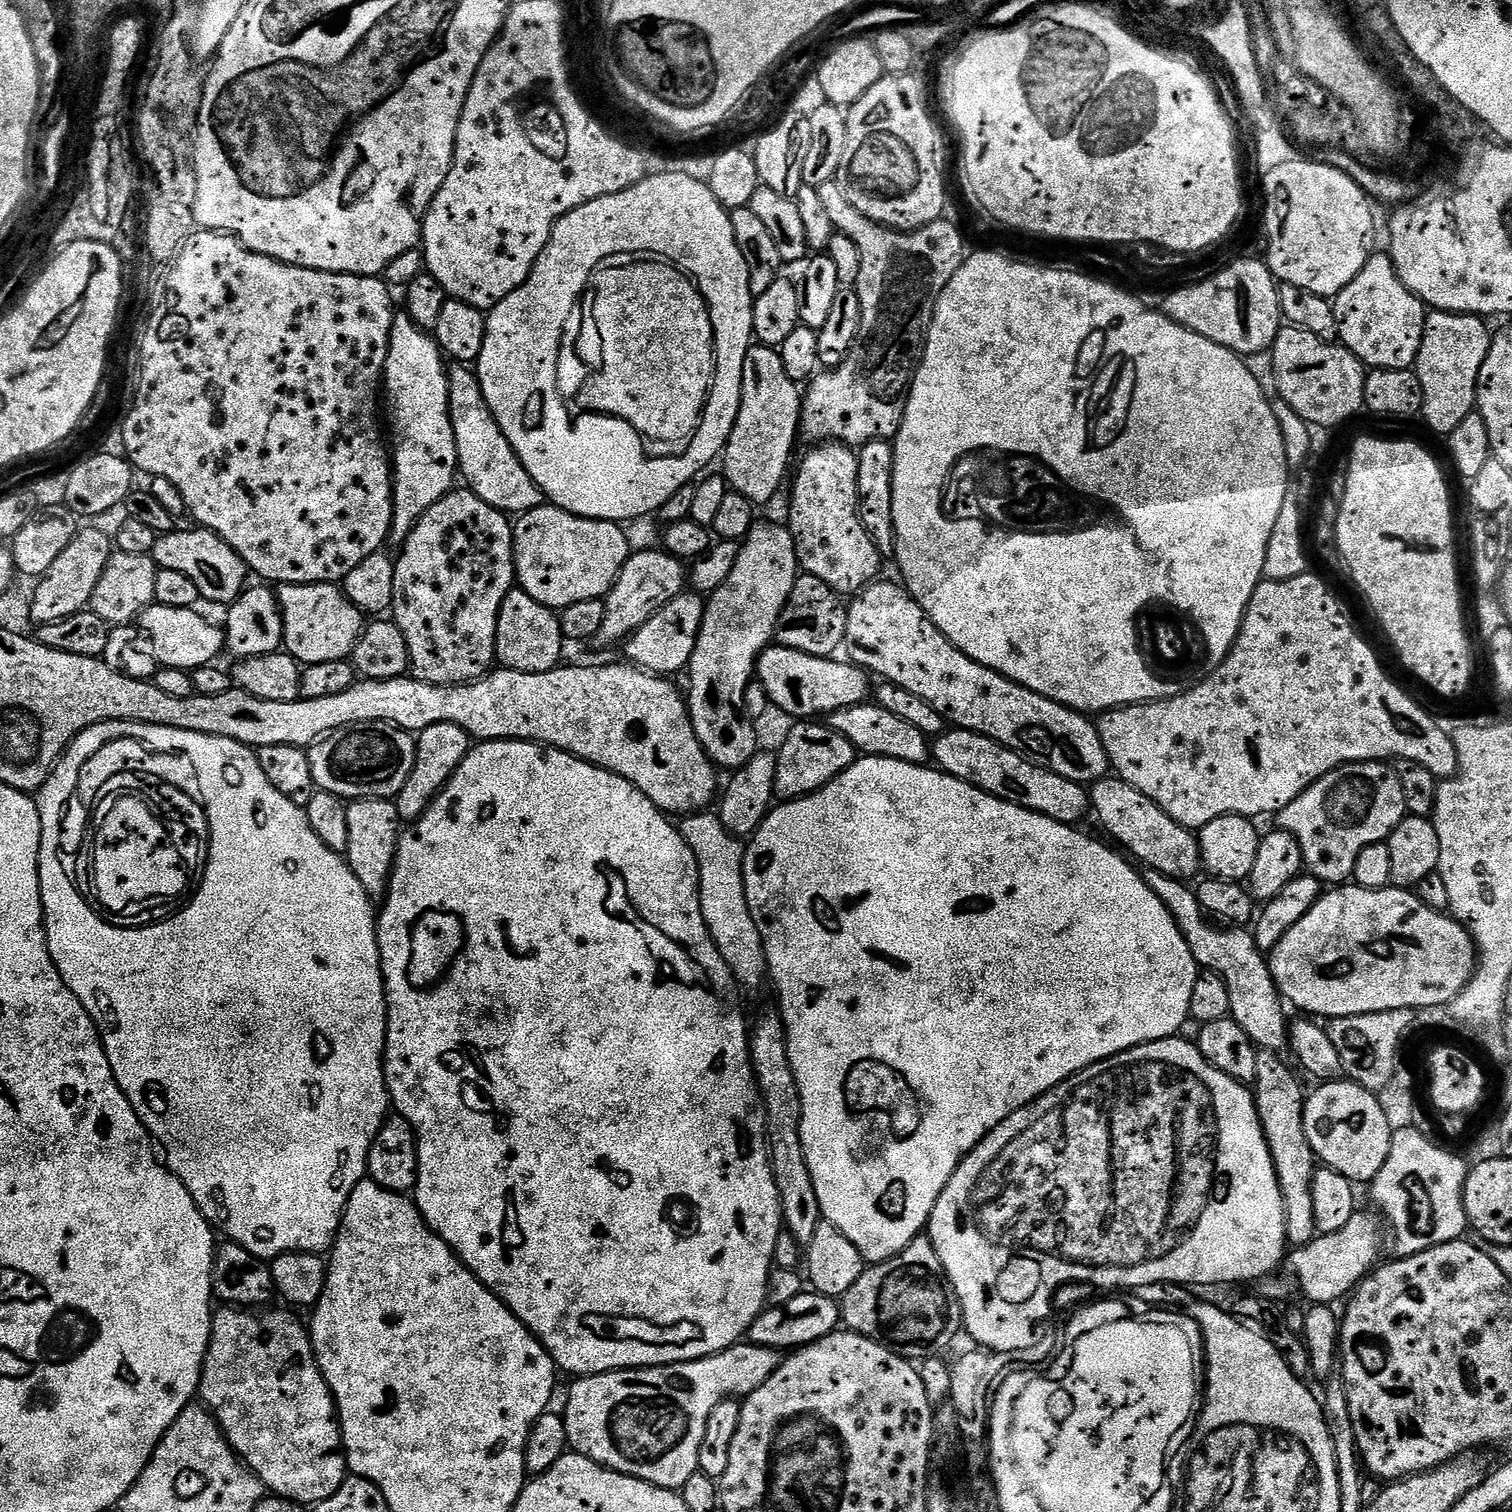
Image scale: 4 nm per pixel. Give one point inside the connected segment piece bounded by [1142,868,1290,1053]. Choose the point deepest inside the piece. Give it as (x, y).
(1230, 951)

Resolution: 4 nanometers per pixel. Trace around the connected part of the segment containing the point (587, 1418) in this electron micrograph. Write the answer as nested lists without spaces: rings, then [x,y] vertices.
[[[741,1342],[735,1344],[733,1348],[726,1349],[725,1352],[719,1352],[701,1360],[687,1360],[681,1364],[660,1364],[656,1368],[629,1368],[618,1372],[601,1372],[599,1376],[577,1379],[576,1385],[568,1392],[568,1405],[562,1408],[569,1445],[575,1451],[587,1454],[594,1463],[600,1464],[604,1468],[611,1468],[613,1472],[621,1472],[627,1476],[645,1480],[659,1488],[679,1490],[682,1486],[686,1486],[690,1474],[698,1471],[698,1449],[702,1446],[702,1434],[706,1434],[706,1418],[710,1418],[714,1406],[718,1406],[718,1402],[723,1400],[747,1398],[751,1392],[758,1390],[758,1386],[762,1386],[762,1382],[766,1382],[766,1378],[770,1378],[770,1374],[774,1374],[774,1370],[778,1370],[781,1359],[782,1352],[779,1348],[767,1348],[751,1342]]]

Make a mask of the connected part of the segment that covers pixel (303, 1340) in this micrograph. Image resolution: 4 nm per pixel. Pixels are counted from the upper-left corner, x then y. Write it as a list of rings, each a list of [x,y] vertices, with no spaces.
[[[236,1306],[221,1309],[212,1318],[208,1353],[200,1375],[198,1396],[203,1407],[216,1417],[228,1445],[271,1495],[305,1506],[321,1504],[344,1485],[349,1471],[336,1401],[320,1373],[309,1329],[305,1325],[303,1328],[299,1318],[288,1312],[241,1310]]]

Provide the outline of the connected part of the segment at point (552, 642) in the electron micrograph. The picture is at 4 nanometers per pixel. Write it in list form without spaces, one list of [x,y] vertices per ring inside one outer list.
[[[516,586],[506,594],[498,614],[496,631],[496,660],[503,667],[519,672],[548,672],[561,663],[560,651],[566,647],[564,635],[560,633],[557,613],[542,602],[530,598],[523,588]]]

